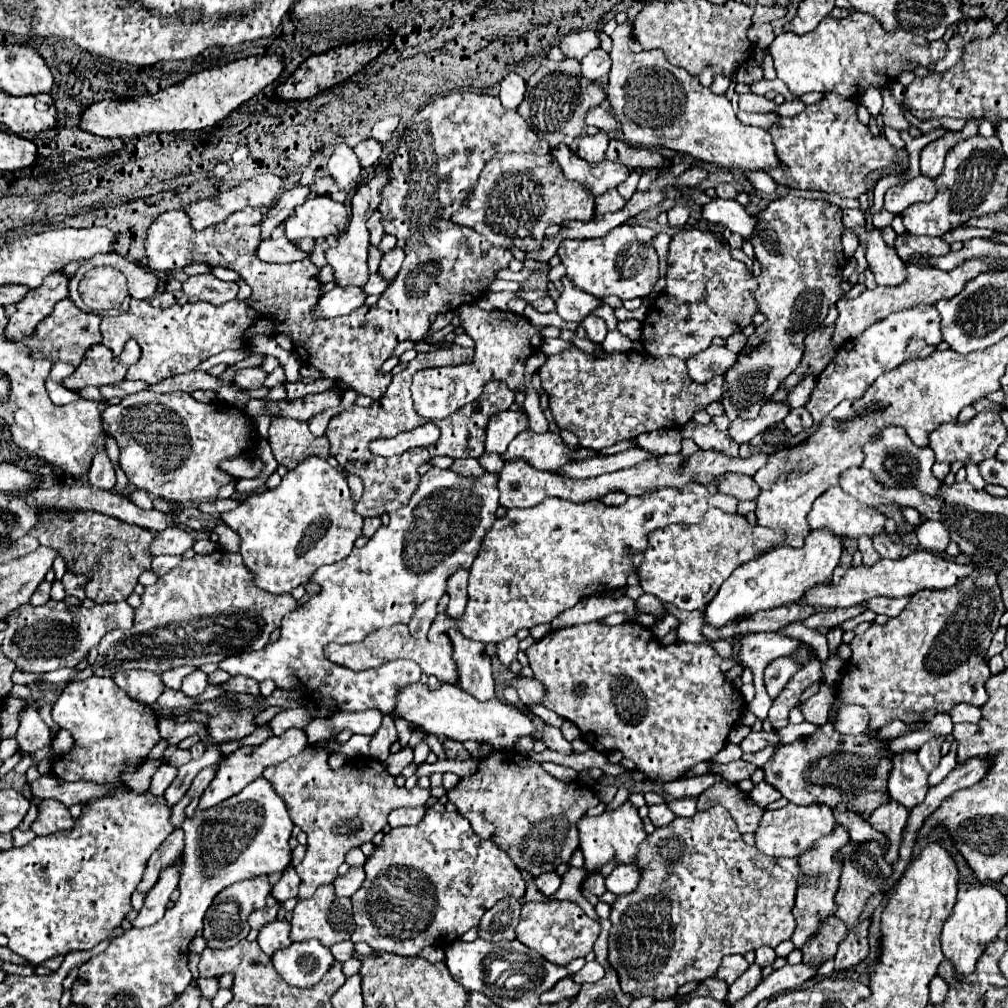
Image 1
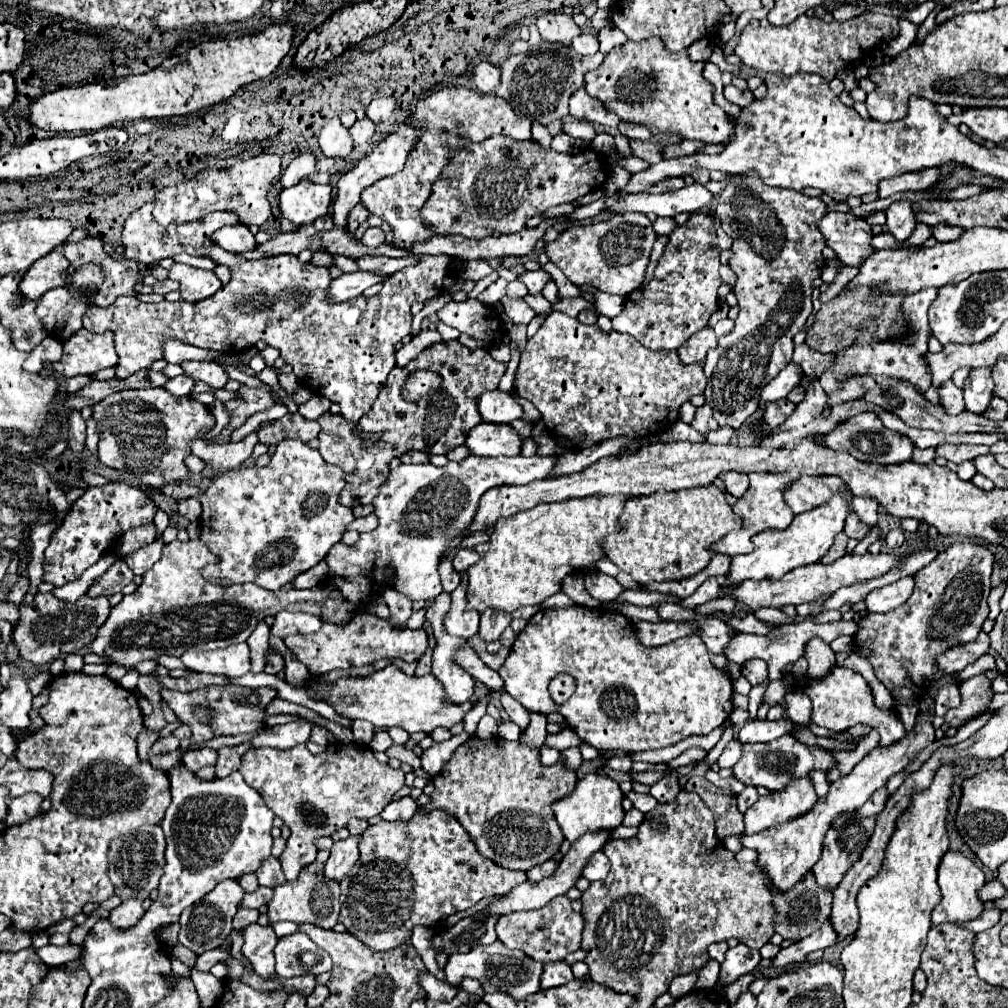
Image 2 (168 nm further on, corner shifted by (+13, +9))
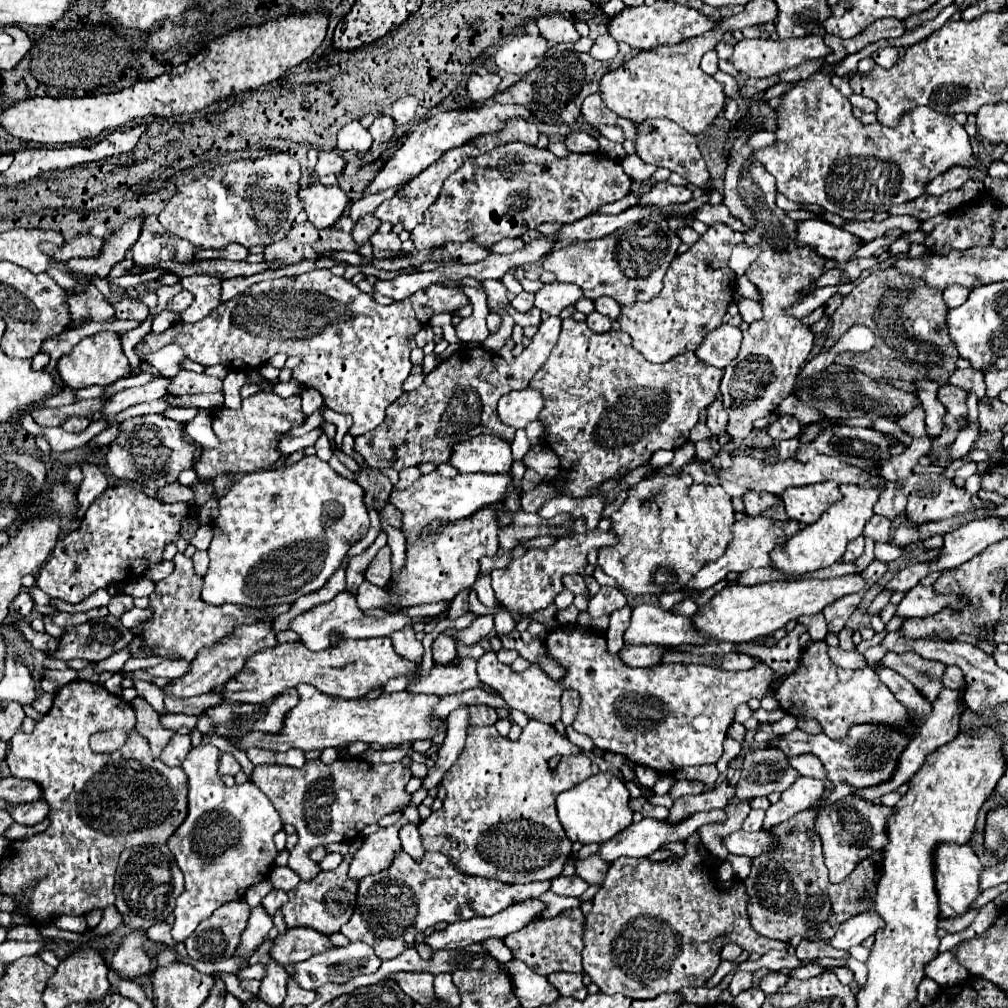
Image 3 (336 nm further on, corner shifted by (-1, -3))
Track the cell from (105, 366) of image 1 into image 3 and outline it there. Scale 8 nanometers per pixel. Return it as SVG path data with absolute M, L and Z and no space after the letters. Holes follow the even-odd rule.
M99 332L99 334L93 334L89 338L83 338L71 354L63 356L57 364L57 372L61 376L61 380L79 390L79 388L87 388L87 386L93 386L93 384L113 384L121 378L127 378L131 374L131 366L129 366L129 360L127 356L123 354L123 348L121 348L121 340L119 340L119 334L115 332Z

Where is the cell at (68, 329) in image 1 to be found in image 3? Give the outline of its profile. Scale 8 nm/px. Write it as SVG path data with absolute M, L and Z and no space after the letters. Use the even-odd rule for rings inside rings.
M91 284L83 294L71 296L67 300L71 322L87 320L87 322L105 322L113 318L113 306L103 298L103 294Z

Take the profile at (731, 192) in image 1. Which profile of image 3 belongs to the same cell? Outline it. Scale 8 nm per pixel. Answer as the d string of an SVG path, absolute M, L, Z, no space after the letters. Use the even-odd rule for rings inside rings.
M653 118L653 120L641 122L637 128L639 128L639 136L635 142L635 150L643 162L669 168L671 172L681 174L687 182L691 182L697 188L705 190L709 186L711 174L709 174L707 164L705 164L705 160L697 148L695 136L691 136L687 130L683 130L681 126L677 126L675 122L665 120L665 118Z

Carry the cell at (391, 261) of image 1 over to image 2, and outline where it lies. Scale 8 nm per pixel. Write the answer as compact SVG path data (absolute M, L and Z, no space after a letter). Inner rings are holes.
M367 228L365 234L361 236L361 242L369 248L377 248L379 244L385 242L385 232L381 228Z

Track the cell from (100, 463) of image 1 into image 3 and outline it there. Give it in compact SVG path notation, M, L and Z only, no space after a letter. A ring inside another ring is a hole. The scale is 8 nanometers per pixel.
M69 418L67 422L63 422L63 428L67 430L67 432L83 432L85 428L89 426L89 420L87 418Z

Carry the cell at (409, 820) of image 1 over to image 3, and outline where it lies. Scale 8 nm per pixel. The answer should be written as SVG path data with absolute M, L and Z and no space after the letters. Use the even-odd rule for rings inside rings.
M409 822L405 824L401 830L399 830L399 838L401 838L401 844L403 844L403 850L407 850L407 854L411 854L415 860L423 858L423 844L421 844L421 836L419 836L419 830L417 830L417 824Z

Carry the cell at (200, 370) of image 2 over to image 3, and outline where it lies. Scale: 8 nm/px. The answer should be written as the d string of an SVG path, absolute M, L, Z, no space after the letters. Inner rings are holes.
M181 370L169 384L169 394L183 396L183 394L207 394L207 392L219 392L223 388L223 380L197 374L189 370Z

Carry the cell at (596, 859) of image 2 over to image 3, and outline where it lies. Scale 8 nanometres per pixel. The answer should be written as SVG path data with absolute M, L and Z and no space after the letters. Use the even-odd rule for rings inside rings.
M591 854L591 856L585 858L585 860L577 860L575 868L577 868L577 874L579 874L587 884L603 886L605 876L607 876L607 870L609 870L609 864L603 862L599 856Z

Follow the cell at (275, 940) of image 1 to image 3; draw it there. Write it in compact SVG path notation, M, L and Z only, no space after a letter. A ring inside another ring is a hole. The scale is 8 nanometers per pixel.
M269 960L265 964L265 978L261 980L261 990L259 990L259 998L263 1002L267 1002L269 1006L279 1006L285 1000L285 992L287 992L287 980L289 974L285 970L283 964L279 964L277 960Z

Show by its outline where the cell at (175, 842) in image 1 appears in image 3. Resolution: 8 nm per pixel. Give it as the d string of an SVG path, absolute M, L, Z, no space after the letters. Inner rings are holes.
M147 844L141 848L123 850L115 878L115 896L117 896L115 906L123 914L127 928L147 930L149 926L163 922L173 912L175 900L181 892L183 892L183 872L179 870L167 844Z

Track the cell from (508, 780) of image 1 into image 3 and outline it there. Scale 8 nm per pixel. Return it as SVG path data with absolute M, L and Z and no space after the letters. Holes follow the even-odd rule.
M529 720L523 728L519 740L511 742L501 738L495 726L471 728L467 734L467 750L457 758L457 762L443 776L443 786L447 798L443 808L433 812L427 820L419 824L419 834L427 850L443 850L449 858L465 872L475 876L489 876L511 884L529 884L535 880L551 880L563 872L569 860L573 842L567 838L555 808L557 794L575 788L591 776L591 760L583 754L579 746L561 736L551 724ZM553 756L563 756L557 770L549 770L547 760Z

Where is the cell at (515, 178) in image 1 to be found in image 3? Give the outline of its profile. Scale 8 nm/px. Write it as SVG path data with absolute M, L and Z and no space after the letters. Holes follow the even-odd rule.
M509 142L509 144L503 144L503 146L497 146L495 150L491 150L489 154L481 154L481 156L475 156L475 158L469 158L455 174L451 174L447 178L447 182L443 184L443 190L439 194L439 198L433 202L431 208L425 210L425 220L423 224L419 224L413 232L411 232L411 240L415 244L415 250L437 250L441 246L445 246L447 242L475 242L479 246L485 246L485 248L491 248L493 244L501 242L503 238L521 238L527 230L531 228L537 228L541 226L543 222L561 222L561 224L569 224L569 222L575 222L575 220L581 220L585 216L589 216L593 210L597 210L601 204L607 204L607 202L615 202L623 196L629 194L629 188L631 188L631 178L623 172L621 164L613 158L609 158L607 154L603 152L597 152L597 154L569 154L567 158L557 158L553 152L549 150L541 150L537 146L527 146L523 142Z

